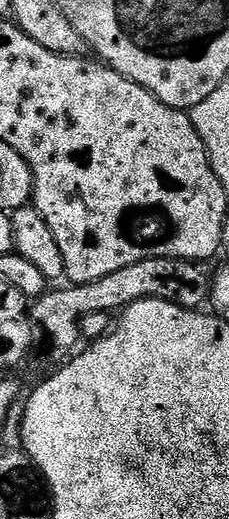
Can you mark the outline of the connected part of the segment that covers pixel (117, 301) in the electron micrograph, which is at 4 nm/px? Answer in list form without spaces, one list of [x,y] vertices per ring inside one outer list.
[[[146,257],[146,261],[134,261],[134,265],[126,265],[126,269],[117,269],[106,277],[98,277],[98,281],[48,290],[30,307],[30,318],[38,328],[39,342],[41,339],[48,346],[48,352],[37,357],[37,365],[56,369],[65,362],[66,357],[73,354],[72,346],[81,342],[80,319],[86,313],[112,315],[125,311],[143,299],[170,301],[170,305],[178,305],[188,311],[203,308],[212,294],[213,274],[213,264],[208,261],[182,257]]]

